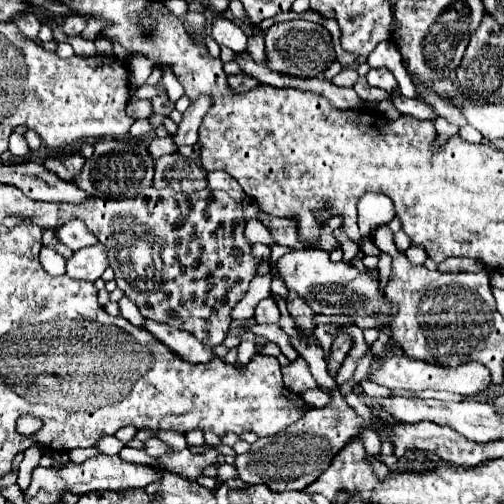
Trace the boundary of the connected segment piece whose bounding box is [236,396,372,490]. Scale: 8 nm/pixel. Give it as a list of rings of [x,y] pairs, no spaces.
[[[340,396],[322,410],[306,410],[300,420],[286,426],[278,434],[258,438],[250,452],[236,456],[238,476],[248,484],[266,484],[272,490],[304,490],[330,466],[332,458],[340,452],[340,446],[344,446],[348,438],[358,436],[360,428],[372,426],[362,420]]]

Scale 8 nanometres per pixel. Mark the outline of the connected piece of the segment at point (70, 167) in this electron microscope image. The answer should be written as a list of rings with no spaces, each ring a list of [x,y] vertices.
[[[76,152],[76,154],[64,154],[64,158],[52,158],[50,156],[50,158],[46,158],[44,166],[48,170],[56,172],[58,178],[72,182],[72,180],[76,180],[76,174],[82,172],[84,162],[86,162],[84,156],[80,152]]]

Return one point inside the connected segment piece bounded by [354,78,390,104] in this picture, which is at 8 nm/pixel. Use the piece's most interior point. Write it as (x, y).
(368, 93)

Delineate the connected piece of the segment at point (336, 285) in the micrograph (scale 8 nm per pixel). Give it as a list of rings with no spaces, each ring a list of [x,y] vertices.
[[[298,248],[290,250],[276,260],[276,272],[284,280],[286,288],[296,292],[308,302],[308,306],[318,314],[356,314],[368,316],[374,312],[390,314],[394,308],[378,294],[378,282],[368,274],[360,274],[354,266],[344,262],[330,262],[328,252],[318,248]]]

